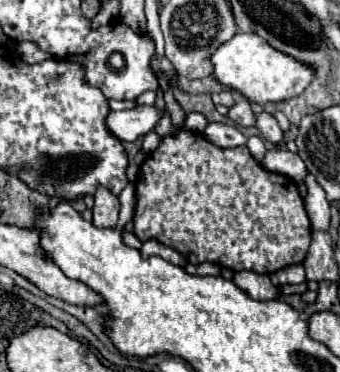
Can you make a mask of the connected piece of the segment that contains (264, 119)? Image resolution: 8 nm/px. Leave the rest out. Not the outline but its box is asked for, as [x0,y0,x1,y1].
[256,112,284,148]

